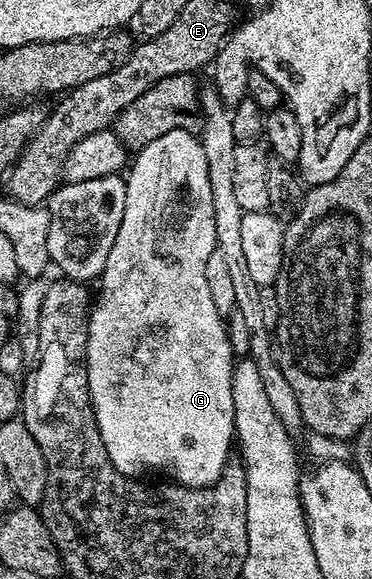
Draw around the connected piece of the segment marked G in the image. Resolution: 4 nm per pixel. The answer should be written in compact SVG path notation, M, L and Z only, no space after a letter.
M170 130L162 138L154 138L150 146L139 149L126 172L126 208L122 224L114 244L107 255L103 272L98 277L100 297L95 297L88 314L88 349L84 362L88 365L88 393L92 399L92 412L96 415L96 425L102 434L106 454L112 465L129 478L144 478L147 472L165 472L169 481L185 484L188 488L208 488L224 472L230 462L228 456L234 452L235 406L231 393L234 367L232 344L228 340L226 320L215 309L210 296L210 285L206 280L206 264L216 246L214 226L214 194L210 192L210 170L206 164L206 153L200 145L199 135L186 130Z

